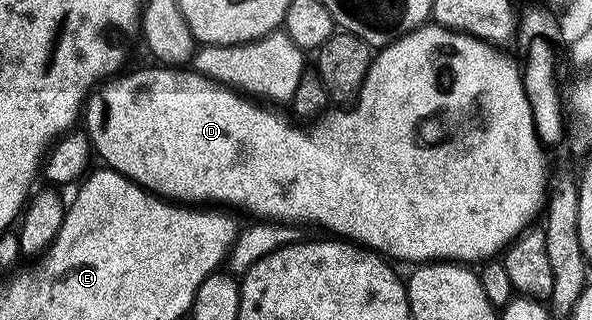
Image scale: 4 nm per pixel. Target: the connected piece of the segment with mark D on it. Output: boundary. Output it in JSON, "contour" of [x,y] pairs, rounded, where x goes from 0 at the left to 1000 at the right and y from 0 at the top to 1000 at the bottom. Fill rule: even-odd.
{"contour":[[[715,75],[715,78],[709,78],[709,81],[704,81],[704,88],[703,88],[703,91],[699,91],[699,94],[698,94],[698,97],[696,97],[696,100],[689,100],[689,103],[688,103],[688,106],[686,106],[686,109],[682,109],[682,113],[681,113],[681,119],[672,119],[672,122],[671,122],[671,125],[669,125],[669,128],[666,128],[666,131],[659,131],[659,134],[657,134],[657,138],[655,138],[655,141],[654,141],[654,144],[647,144],[647,147],[644,147],[644,153],[640,153],[640,156],[639,156],[639,159],[637,159],[637,166],[633,166],[633,169],[632,169],[632,172],[630,172],[630,181],[628,181],[628,191],[627,191],[627,197],[625,197],[625,209],[623,209],[623,213],[622,213],[622,225],[620,225],[620,228],[618,228],[618,247],[617,247],[617,250],[615,250],[615,263],[613,263],[613,266],[611,266],[611,272],[608,272],[608,278],[605,278],[605,288],[603,288],[603,297],[601,297],[601,303],[600,303],[600,306],[598,306],[598,309],[596,309],[596,319],[595,319],[595,325],[591,325],[591,328],[598,328],[598,331],[591,331],[591,334],[588,334],[588,338],[586,338],[586,344],[564,344],[564,341],[559,341],[559,344],[557,344],[557,347],[556,347],[556,350],[552,350],[552,353],[549,353],[549,356],[546,356],[546,359],[542,359],[542,366],[539,366],[539,369],[537,369],[537,372],[535,372],[535,375],[530,375],[530,378],[525,378],[525,381],[524,381],[524,384],[522,384],[522,391],[519,391],[519,394],[524,394],[524,397],[520,397],[520,400],[519,400],[519,406],[515,406],[515,400],[514,400],[514,397],[510,397],[510,394],[515,394],[515,391],[510,391],[510,388],[505,388],[505,384],[503,384],[503,381],[502,381],[502,378],[498,378],[498,372],[497,372],[497,369],[495,369],[495,366],[492,366],[492,359],[490,359],[490,356],[488,356],[488,353],[485,353],[485,359],[483,359],[483,356],[475,356],[475,350],[473,350],[473,347],[470,347],[470,344],[475,344],[475,341],[470,341],[470,338],[465,338],[465,334],[463,334],[463,331],[461,331],[461,328],[456,328],[456,325],[444,325],[444,322],[443,322],[443,319],[441,319],[441,316],[436,316],[436,313],[431,313],[431,309],[429,309],[429,306],[427,306],[427,303],[422,303],[422,300],[417,300],[417,297],[414,297],[414,294],[410,294],[410,291],[409,291],[409,284],[407,284],[407,281],[399,281],[399,278],[395,278],[395,272],[394,272],[394,269],[380,269],[380,266],[378,266],[378,263],[377,263],[377,259],[375,259],[375,256],[367,256],[367,253],[365,253],[365,250],[363,250],[363,247],[361,247],[361,244],[346,244],[346,241],[345,241],[345,234],[341,234],[341,231],[336,231],[336,228],[333,228],[333,225],[319,225],[319,228],[321,228],[321,231],[301,231],[301,228],[307,228],[307,225],[296,225],[296,222],[294,222],[294,219],[292,219],[292,216],[289,216],[289,209],[287,209],[287,206],[285,206],[285,203],[280,203],[280,200],[260,200],[260,209],[257,209],[257,213],[255,213],[255,219],[226,219],[226,222],[223,222],[223,225],[221,225],[221,231],[213,231],[213,228],[215,228],[215,225],[206,225],[206,228],[201,228],[201,231],[199,231],[199,234],[198,234],[198,238],[188,238],[188,241],[184,241],[184,244],[181,244],[181,247],[177,247],[177,253],[174,253],[174,256],[172,256],[172,259],[171,259],[171,266],[167,266],[167,269],[166,269],[166,272],[164,272],[164,278],[160,278],[160,281],[159,281],[159,284],[157,284],[157,291],[154,291],[154,297],[152,297],[152,303],[150,303],[150,306],[147,306],[147,309],[145,309],[145,316],[144,316],[144,322],[142,322],[142,381],[144,381],[144,369],[145,369],[145,394],[142,394],[142,416],[145,416],[145,422],[147,422],[147,425],[149,425],[149,428],[150,428],[150,431],[152,431],[152,450],[154,450],[154,459],[155,459],[155,469],[157,469],[157,478],[159,478],[159,481],[160,481],[160,484],[164,484],[164,491],[166,491],[166,481],[167,481],[167,488],[169,488],[169,491],[172,491],[172,494],[174,494],[174,500],[176,500],[176,503],[179,503],[179,506],[174,506],[174,509],[177,509],[177,516],[179,516],[179,519],[181,519],[181,522],[184,522],[184,528],[189,528],[189,531],[194,531],[194,534],[196,534],[196,538],[203,538],[203,541],[204,541],[204,544],[208,544],[208,547],[209,547],[209,553],[213,553],[213,556],[220,556],[220,559],[223,559],[223,563],[225,563],[225,569],[228,569],[228,575],[230,575],[230,578],[231,578],[231,581],[242,581],[242,584],[243,584],[243,588],[245,588],[245,591],[247,591],[247,597],[248,597],[248,600],[252,600],[252,603],[255,603],[255,606],[264,606],[264,609],[267,609],[267,616],[269,616],[269,619],[279,619],[279,622],[282,622],[282,625],[285,625],[285,628],[289,628],[289,631],[292,631],[292,634],[296,634],[296,638],[367,638],[367,641],[368,641],[368,644],[370,644],[370,647],[375,647],[375,650],[394,650],[394,653],[395,653],[395,656],[397,656],[397,659],[402,659],[402,656],[410,656],[410,663],[412,663],[412,666],[416,666],[416,669],[424,669],[424,672],[422,672],[422,675],[421,675],[421,678],[422,678],[422,681],[424,681],[424,684],[429,684],[429,688],[448,688],[448,691],[453,691],[453,694],[488,694],[488,697],[492,697],[492,700],[512,700],[512,697],[510,697],[510,694],[519,694],[519,700],[520,700],[520,703],[524,703],[524,706],[546,706],[546,713],[547,713],[547,716],[551,716],[551,722],[549,722],[549,728],[551,728],[551,731],[552,731],[552,734],[557,734],[557,738],[569,738],[569,741],[571,741],[571,744],[573,744],[573,747],[578,747],[578,750],[590,750],[590,753],[593,753],[593,756],[596,756],[596,759],[600,759],[600,763],[603,763],[603,766],[608,766],[608,769],[615,769],[615,772],[618,772],[618,778],[620,778],[620,781],[630,781],[630,784],[632,784],[632,791],[635,791],[635,794],[644,794],[644,797],[647,797],[647,800],[650,800],[650,803],[652,803],[652,806],[654,806],[654,809],[659,809],[659,813],[664,813],[664,816],[666,816],[666,819],[667,819],[667,822],[672,822],[672,819],[693,819],[693,822],[691,822],[691,825],[711,825],[711,822],[716,822],[716,819],[779,819],[779,822],[782,822],[782,825],[813,825],[813,822],[816,822],[816,819],[819,819],[819,816],[823,816],[823,813],[834,813],[834,809],[840,809],[840,806],[841,806],[841,803],[843,803],[843,797],[846,797],[846,794],[848,794],[848,791],[850,791],[850,784],[853,784],[853,778],[855,778],[855,772],[856,772],[856,769],[860,769],[860,766],[861,766],[861,759],[863,759],[863,756],[867,756],[867,753],[868,753],[868,747],[872,747],[872,744],[875,744],[875,741],[877,741],[877,738],[878,738],[878,734],[880,734],[880,731],[882,731],[882,725],[883,725],[883,719],[887,719],[887,716],[890,716],[890,709],[894,709],[894,706],[895,706],[895,703],[897,703],[897,697],[900,697],[900,694],[895,694],[895,691],[899,691],[899,688],[900,688],[900,681],[902,681],[902,678],[905,678],[905,675],[907,675],[907,669],[909,669],[909,678],[910,678],[910,672],[914,672],[914,669],[916,669],[916,666],[917,666],[917,656],[919,656],[919,647],[921,647],[921,641],[922,641],[922,634],[924,634],[924,578],[926,578],[926,506],[924,506],[924,519],[922,519],[922,481],[921,481],[921,475],[919,475],[919,472],[916,472],[916,466],[919,466],[919,456],[917,456],[917,447],[916,447],[916,444],[912,444],[912,441],[910,441],[910,434],[909,434],[909,419],[907,419],[907,403],[905,403],[905,400],[904,400],[904,394],[902,394],[902,375],[900,375],[900,350],[899,350],[899,338],[897,338],[897,334],[895,334],[895,331],[894,331],[894,313],[892,313],[892,300],[890,300],[890,297],[889,297],[889,294],[887,294],[887,275],[885,275],[885,263],[883,263],[883,259],[882,259],[882,228],[883,228],[883,222],[882,222],[882,219],[880,219],[880,216],[878,216],[878,206],[877,206],[877,197],[875,197],[875,194],[873,194],[873,191],[872,191],[872,197],[868,197],[868,194],[867,194],[867,188],[865,188],[865,184],[861,184],[861,181],[860,181],[860,175],[858,175],[858,172],[855,172],[855,169],[853,169],[853,166],[855,166],[855,163],[856,163],[856,159],[855,159],[855,156],[853,156],[853,153],[848,153],[848,150],[843,150],[843,147],[840,147],[840,144],[836,144],[836,141],[833,141],[833,138],[829,138],[829,134],[824,134],[824,131],[819,131],[819,128],[818,128],[818,125],[811,125],[811,122],[809,122],[809,119],[806,119],[806,116],[804,116],[804,113],[797,113],[797,109],[796,109],[796,106],[785,106],[785,103],[784,103],[784,100],[777,100],[777,97],[775,97],[775,94],[758,94],[758,88],[755,88],[755,81],[743,81],[743,78],[738,78],[738,75]]]}

